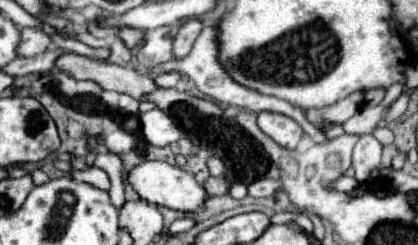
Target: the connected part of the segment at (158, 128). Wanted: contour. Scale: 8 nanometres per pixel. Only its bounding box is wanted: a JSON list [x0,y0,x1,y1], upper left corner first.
[139,109,181,147]

